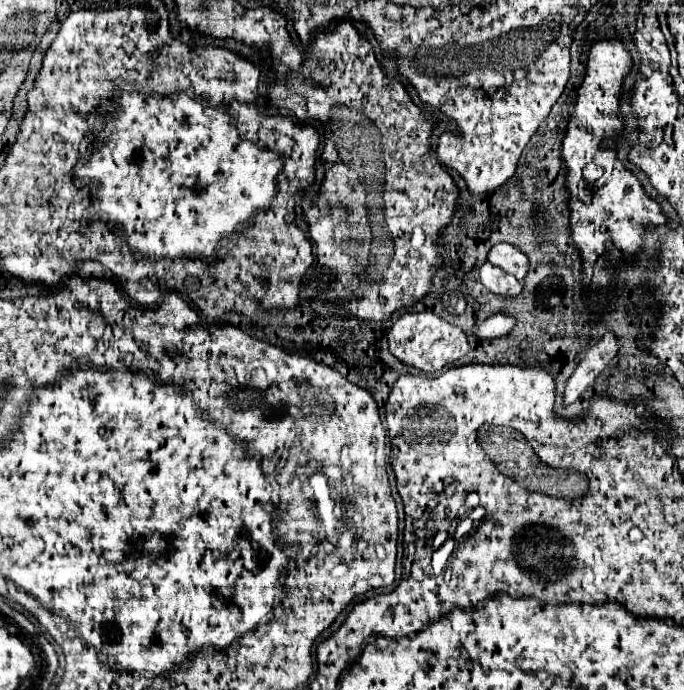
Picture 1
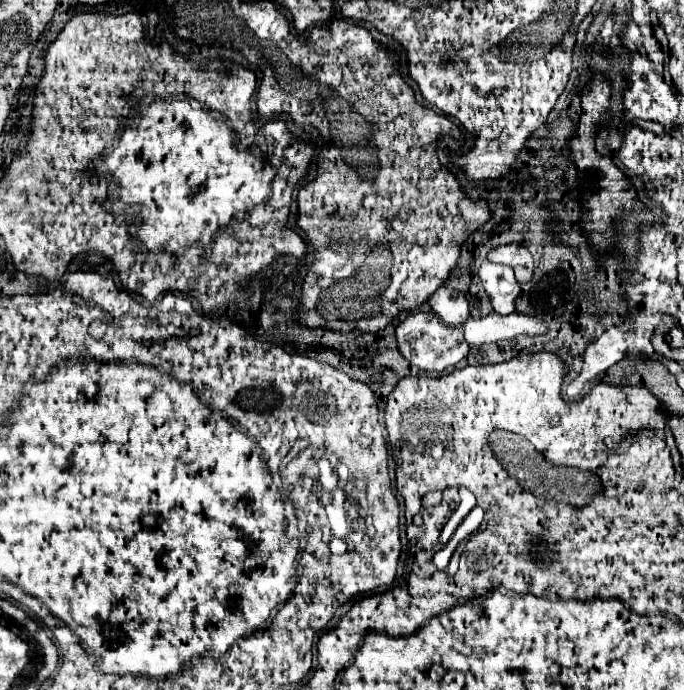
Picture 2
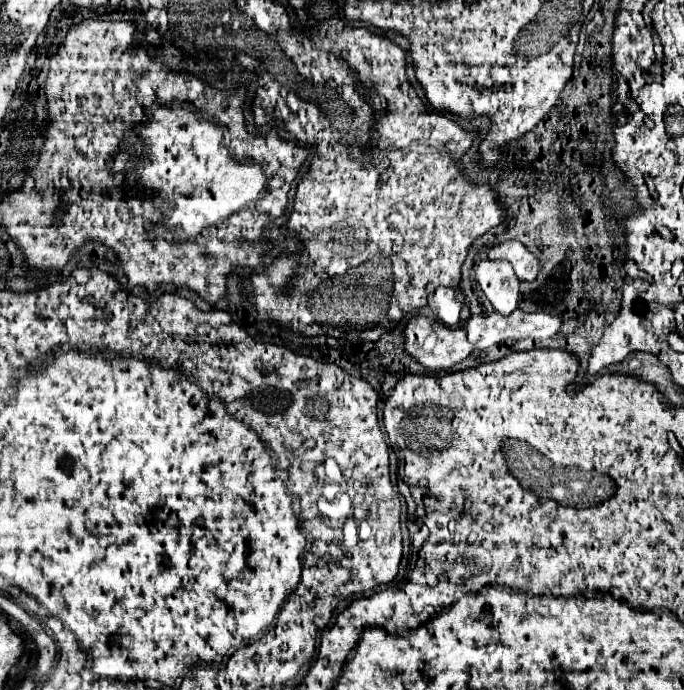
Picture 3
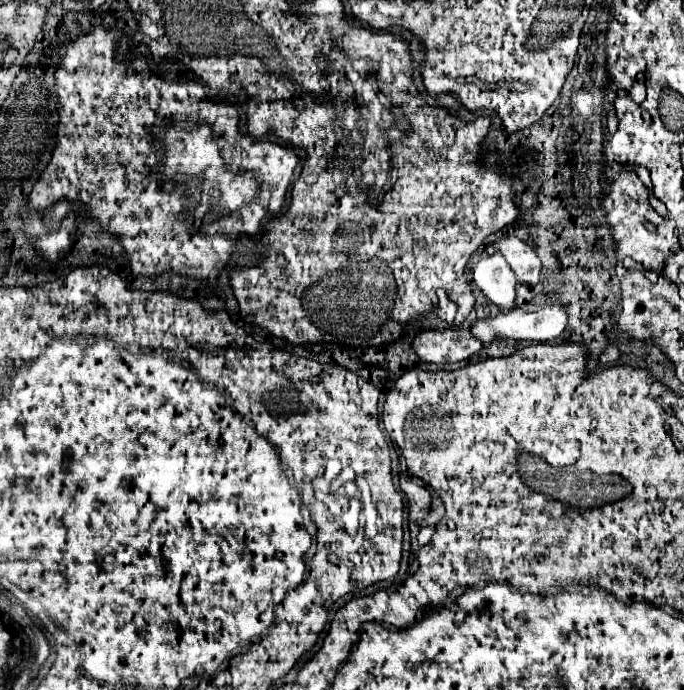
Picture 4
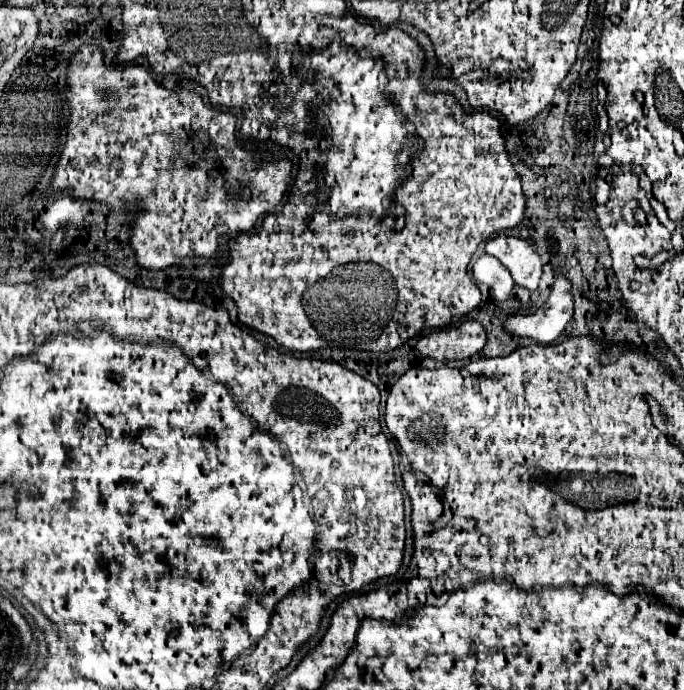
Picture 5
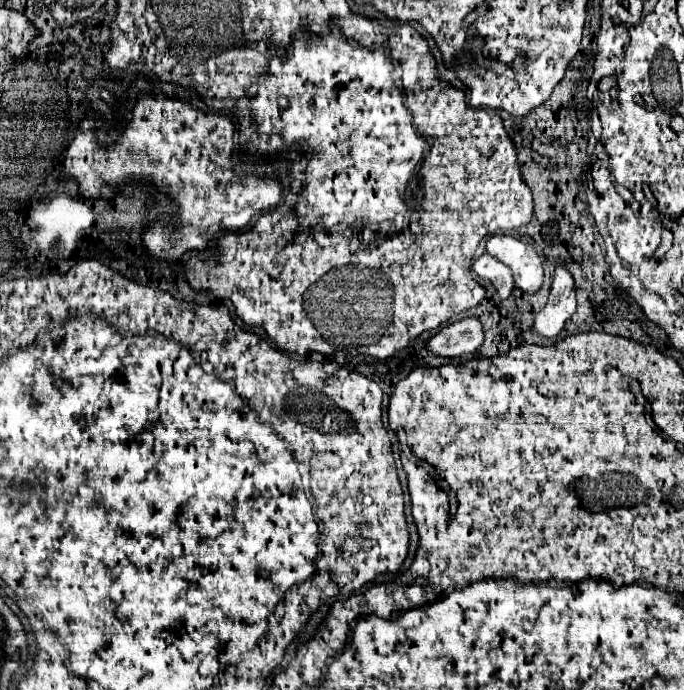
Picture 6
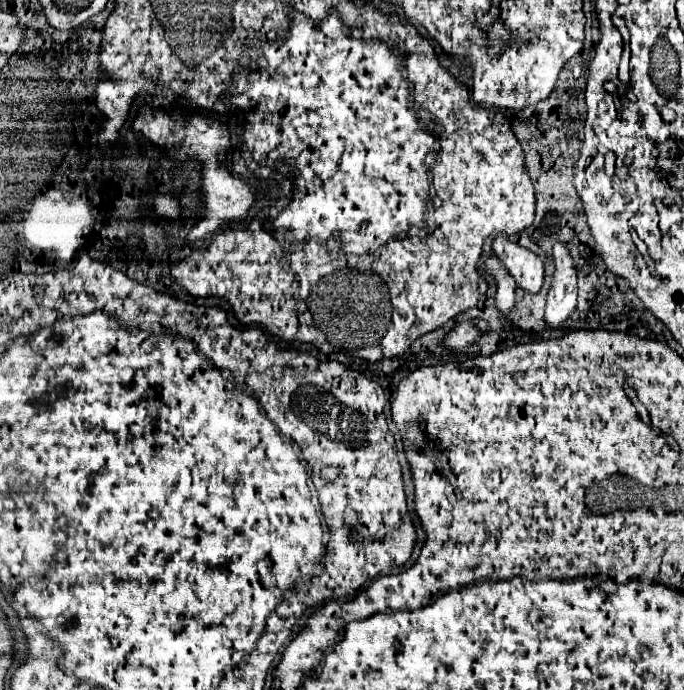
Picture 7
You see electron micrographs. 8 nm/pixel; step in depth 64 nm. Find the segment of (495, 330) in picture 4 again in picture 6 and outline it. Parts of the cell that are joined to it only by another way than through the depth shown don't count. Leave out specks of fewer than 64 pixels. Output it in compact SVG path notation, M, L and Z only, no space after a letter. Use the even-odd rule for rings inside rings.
M558 266L550 288L550 298L546 306L536 314L532 330L542 338L554 340L574 312L576 312L574 280L564 266Z

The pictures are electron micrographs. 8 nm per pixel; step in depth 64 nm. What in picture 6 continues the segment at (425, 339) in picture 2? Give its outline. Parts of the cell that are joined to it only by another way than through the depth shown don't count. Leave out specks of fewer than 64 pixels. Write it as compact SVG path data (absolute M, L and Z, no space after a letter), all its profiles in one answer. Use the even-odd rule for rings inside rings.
M464 318L444 326L436 336L426 342L426 348L440 358L458 358L476 352L484 342L480 320Z

